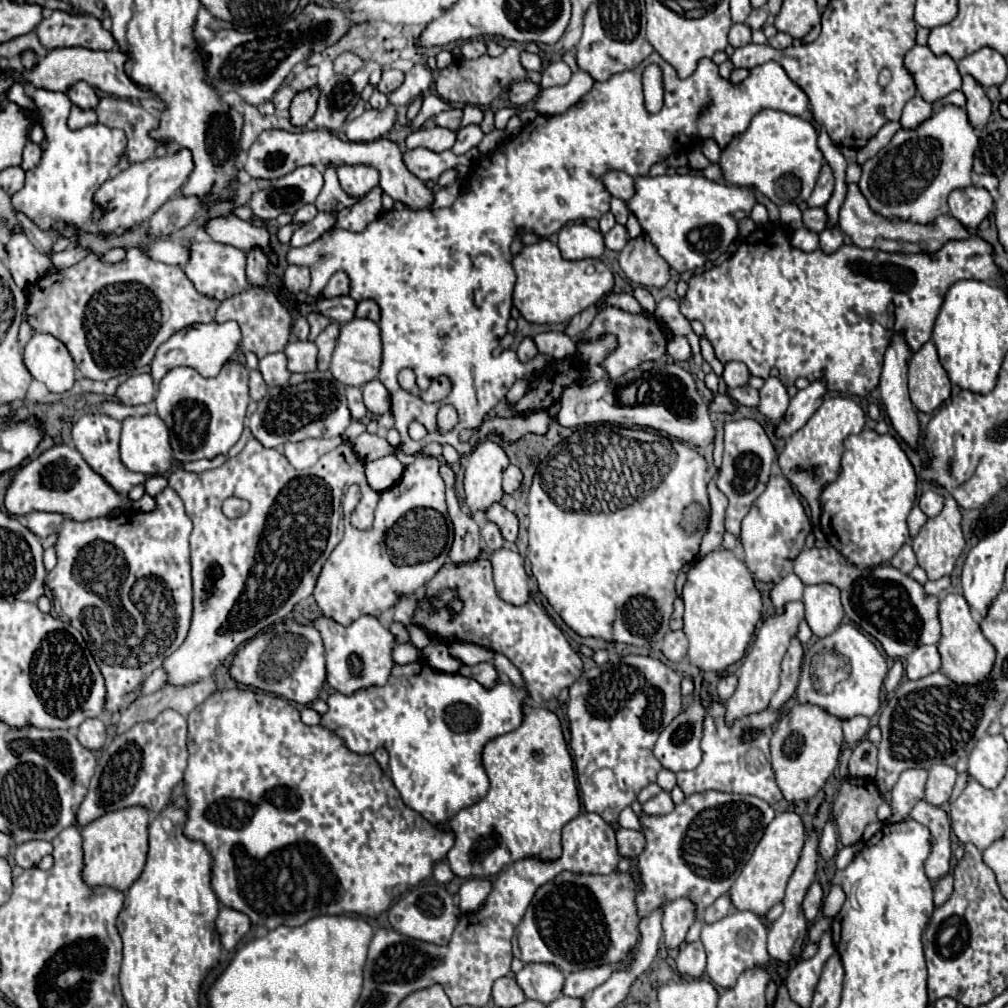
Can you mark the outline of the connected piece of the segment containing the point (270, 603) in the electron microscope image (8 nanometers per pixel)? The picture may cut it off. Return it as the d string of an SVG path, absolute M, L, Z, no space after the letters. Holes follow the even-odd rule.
M253 437L237 457L231 457L225 465L217 469L203 473L177 469L169 475L169 487L179 493L185 503L185 511L193 521L193 619L185 643L163 663L169 685L187 687L209 679L219 663L223 663L227 655L231 655L243 641L251 639L261 629L289 615L301 599L313 593L327 557L343 537L341 497L345 487L349 487L351 483L361 485L363 499L379 499L381 495L367 483L365 461L359 457L349 441L325 453L309 471L293 469L287 457L279 453L279 449L267 449ZM233 495L245 497L249 501L251 507L247 515L241 515L237 519L229 519L223 515L221 503Z

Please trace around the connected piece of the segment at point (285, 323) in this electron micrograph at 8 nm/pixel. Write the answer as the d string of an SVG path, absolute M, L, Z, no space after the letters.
M249 285L249 289L243 291L241 295L233 295L233 297L219 303L215 321L217 323L235 321L241 329L241 335L243 335L241 343L239 343L239 349L243 353L253 351L261 359L267 353L275 353L275 351L285 349L285 345L291 339L291 327L293 327L293 317L295 315L297 315L295 307L287 305L279 297L277 291L273 291L269 287L261 287L261 285Z

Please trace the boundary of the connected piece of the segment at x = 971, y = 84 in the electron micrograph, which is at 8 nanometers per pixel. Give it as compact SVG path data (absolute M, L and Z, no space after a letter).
M963 75L961 91L967 95L965 111L969 115L969 121L973 123L973 127L983 127L991 117L991 101L987 99L983 87L971 75Z

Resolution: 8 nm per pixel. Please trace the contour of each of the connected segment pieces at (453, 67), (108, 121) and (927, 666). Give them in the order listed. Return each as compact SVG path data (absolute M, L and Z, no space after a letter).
M509 45L503 55L491 57L491 55L481 55L477 59L465 59L457 57L447 69L441 69L435 87L441 99L449 103L463 103L463 105L489 105L503 89L509 85L527 79L527 71L519 63L519 49Z
M103 97L95 107L97 119L105 127L117 127L127 133L127 151L131 163L147 161L155 155L159 141L151 137L151 131L159 127L159 115L145 111L139 103L119 97Z
M935 645L917 647L913 653L909 653L905 657L905 673L911 681L927 677L927 675L939 671L939 667L941 667L941 657L939 657Z

